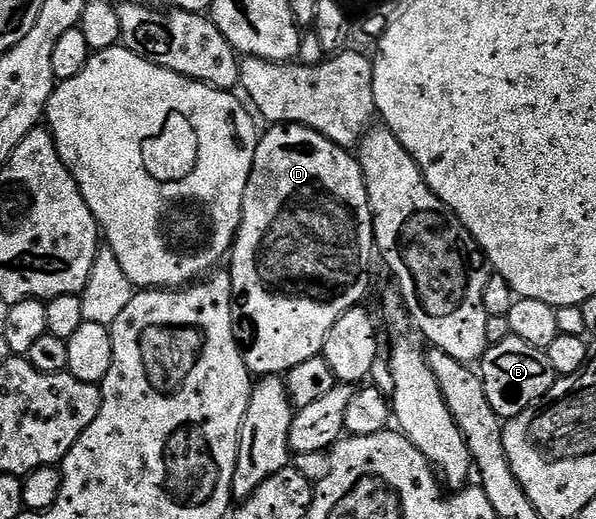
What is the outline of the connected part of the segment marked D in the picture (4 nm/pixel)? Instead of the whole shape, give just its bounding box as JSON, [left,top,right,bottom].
[229,125,376,377]

